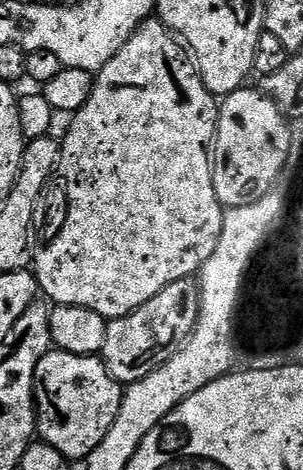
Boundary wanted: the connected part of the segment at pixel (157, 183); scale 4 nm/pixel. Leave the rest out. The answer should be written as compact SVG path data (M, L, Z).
M156 16L146 18L145 23L131 36L131 40L127 40L127 44L119 48L119 52L102 70L96 71L93 91L87 104L83 104L83 108L79 108L77 113L72 115L70 122L73 123L70 124L65 138L60 139L61 158L55 171L55 186L57 182L58 188L61 189L61 202L65 206L58 208L57 215L42 230L40 227L39 241L33 251L31 269L37 278L40 293L50 303L58 306L91 308L91 312L99 312L99 316L103 316L106 320L125 318L131 312L135 312L135 308L147 304L151 296L163 292L167 284L175 284L175 280L183 280L200 271L201 266L211 256L211 252L215 252L215 244L219 244L225 219L225 210L215 196L211 157L213 137L217 135L218 109L218 99L203 84L190 51L183 45L180 37Z

